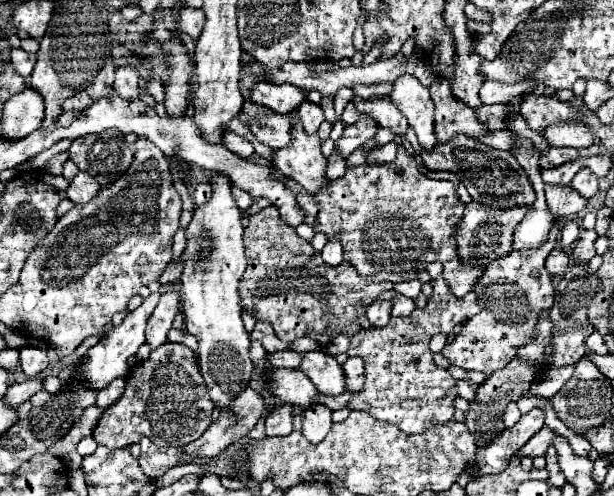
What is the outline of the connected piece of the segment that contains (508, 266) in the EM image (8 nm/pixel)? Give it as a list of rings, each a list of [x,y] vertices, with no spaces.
[[[553,228],[549,240],[539,248],[513,250],[509,256],[495,260],[495,264],[489,264],[483,270],[483,278],[473,288],[483,310],[465,322],[453,342],[441,350],[441,354],[451,364],[463,370],[479,370],[491,374],[505,368],[517,356],[517,348],[533,342],[535,324],[545,310],[551,310],[555,298],[551,276],[545,270],[545,258],[557,246],[559,234],[561,228]]]

